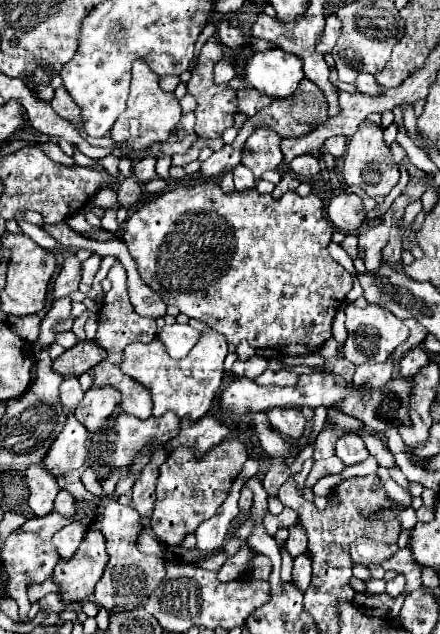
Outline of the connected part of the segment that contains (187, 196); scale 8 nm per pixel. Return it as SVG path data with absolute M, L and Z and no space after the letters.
M206 179L206 181L190 185L190 187L172 185L170 189L152 195L126 221L124 243L128 245L128 251L130 251L132 259L138 265L138 273L140 273L142 281L148 287L152 287L158 295L162 295L162 299L166 299L166 305L176 305L188 317L194 317L194 319L206 323L210 329L222 333L228 343L240 345L240 341L246 339L256 349L270 347L270 349L278 351L280 355L308 355L308 353L316 353L324 345L324 341L328 341L332 337L334 315L336 315L338 307L344 303L344 299L346 299L346 295L348 295L348 291L352 289L352 283L354 283L354 277L342 265L338 265L328 253L328 243L332 239L332 233L334 233L332 225L324 215L324 203L318 195L300 197L294 191L288 191L280 199L274 199L268 193L260 195L256 189L244 189L244 191L234 189L230 193L224 193L222 187L216 181Z

